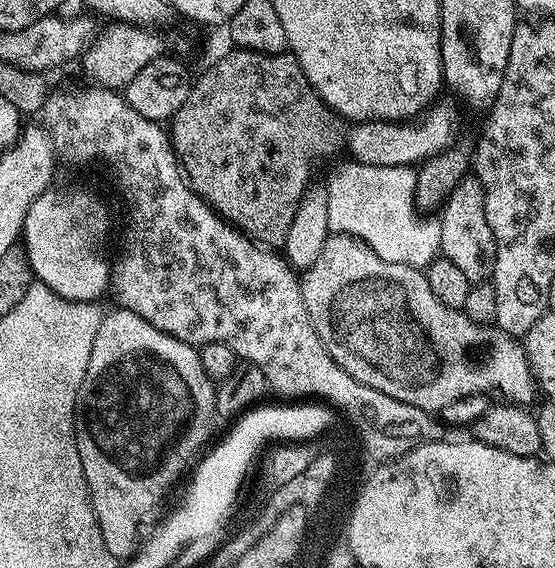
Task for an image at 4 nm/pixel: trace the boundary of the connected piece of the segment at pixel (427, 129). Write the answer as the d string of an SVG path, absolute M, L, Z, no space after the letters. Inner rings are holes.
M437 108L423 115L417 122L393 122L385 118L373 118L374 120L356 125L350 132L350 152L354 155L351 157L357 163L368 166L418 166L431 156L437 156L451 145L453 140L450 139L454 136L453 114L446 108Z

